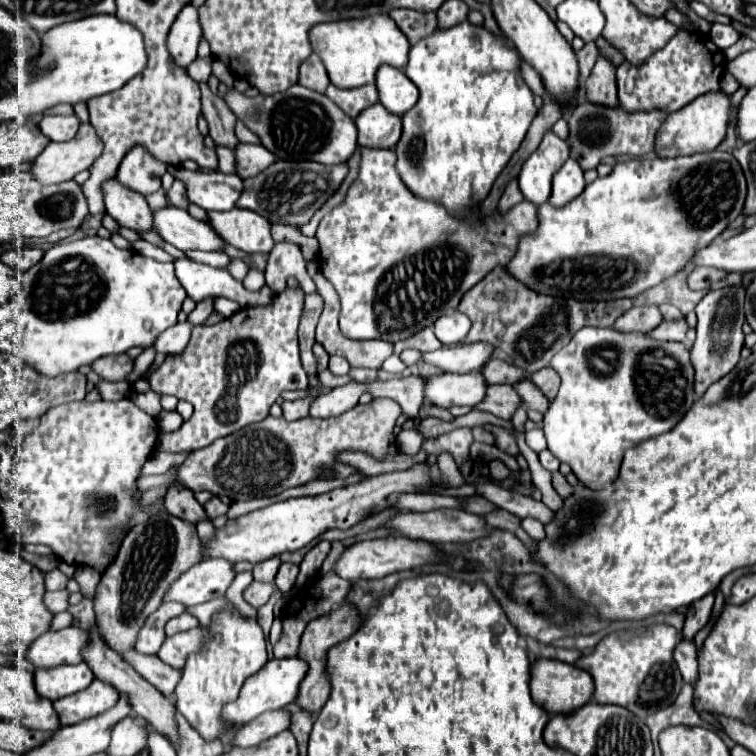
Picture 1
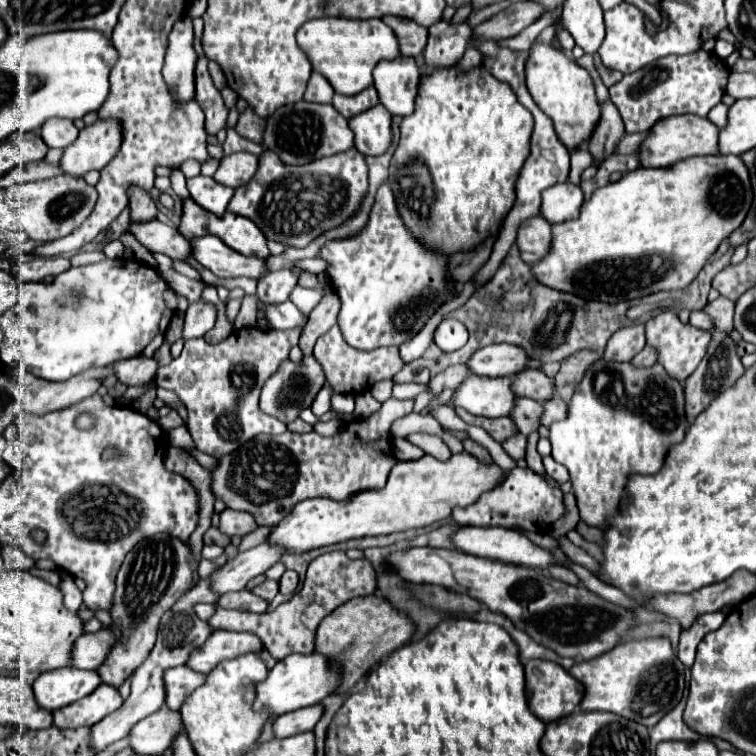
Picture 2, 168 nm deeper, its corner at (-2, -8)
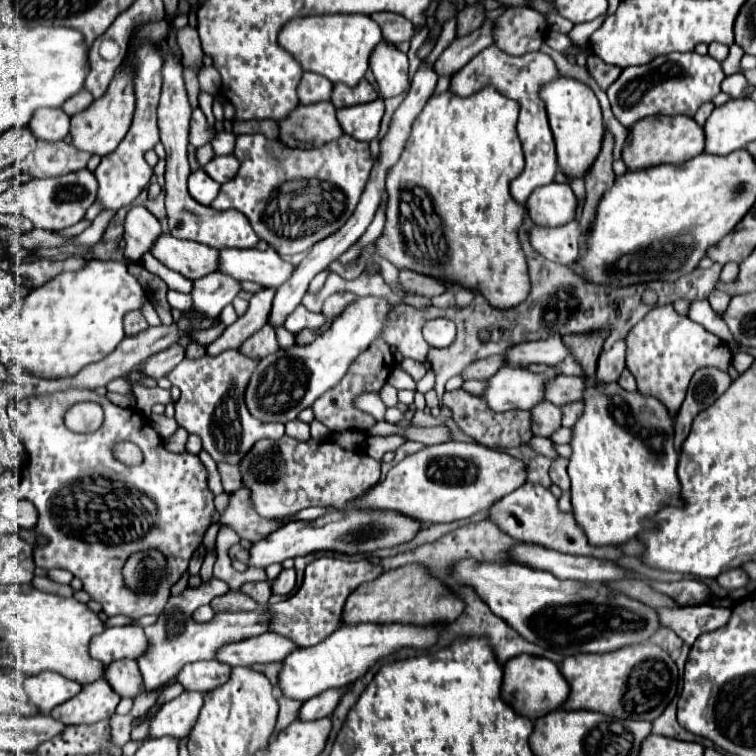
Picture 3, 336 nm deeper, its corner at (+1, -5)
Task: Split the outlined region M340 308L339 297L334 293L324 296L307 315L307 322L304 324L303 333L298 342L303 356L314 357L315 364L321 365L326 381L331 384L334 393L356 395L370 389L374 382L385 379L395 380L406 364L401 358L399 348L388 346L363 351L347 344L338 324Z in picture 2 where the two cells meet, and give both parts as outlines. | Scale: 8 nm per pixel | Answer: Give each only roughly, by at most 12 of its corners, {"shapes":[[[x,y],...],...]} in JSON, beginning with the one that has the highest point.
{"shapes":[[[324,296],[307,315],[298,342],[312,357],[317,339],[338,323],[339,297]],[[338,323],[312,357],[334,393],[395,380],[405,366],[395,346],[363,351]]]}

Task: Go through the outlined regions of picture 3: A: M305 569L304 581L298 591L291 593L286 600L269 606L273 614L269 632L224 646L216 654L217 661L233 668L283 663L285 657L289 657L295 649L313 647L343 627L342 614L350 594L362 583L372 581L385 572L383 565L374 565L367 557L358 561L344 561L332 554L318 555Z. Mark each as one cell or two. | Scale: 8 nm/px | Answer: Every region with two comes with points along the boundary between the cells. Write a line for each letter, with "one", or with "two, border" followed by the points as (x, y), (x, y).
A: two, border (269, 632), (274, 631), (287, 636), (297, 647)

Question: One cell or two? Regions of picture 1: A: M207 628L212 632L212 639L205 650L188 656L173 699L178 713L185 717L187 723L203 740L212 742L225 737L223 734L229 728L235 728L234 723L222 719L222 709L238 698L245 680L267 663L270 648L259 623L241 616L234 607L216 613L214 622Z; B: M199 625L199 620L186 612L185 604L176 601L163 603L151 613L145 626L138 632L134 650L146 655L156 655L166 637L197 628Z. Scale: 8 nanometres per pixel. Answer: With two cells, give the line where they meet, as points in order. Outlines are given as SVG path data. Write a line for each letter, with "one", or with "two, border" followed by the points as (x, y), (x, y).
A: one
B: two, border (185, 611), (170, 618), (164, 624), (163, 633), (165, 637)

